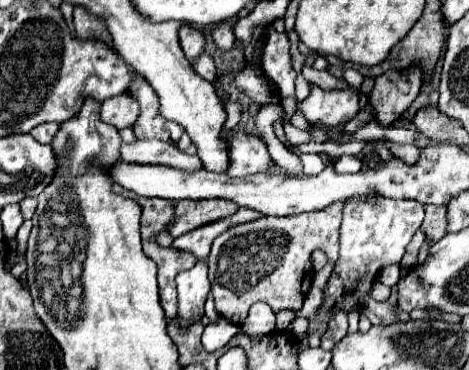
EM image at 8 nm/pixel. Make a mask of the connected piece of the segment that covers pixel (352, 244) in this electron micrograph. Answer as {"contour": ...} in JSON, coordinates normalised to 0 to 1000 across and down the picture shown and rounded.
{"contour":[[[804,535],[804,541],[740,541],[731,557],[731,600],[727,600],[727,697],[719,719],[710,724],[697,789],[693,789],[693,822],[684,838],[659,859],[659,897],[680,892],[693,897],[693,876],[710,849],[731,832],[736,843],[774,843],[791,838],[812,859],[812,876],[838,876],[846,870],[846,811],[829,805],[821,816],[804,816],[787,800],[791,762],[804,751],[817,719],[851,714],[868,659],[876,654],[881,632],[893,622],[902,600],[902,557],[881,541],[829,541],[829,535]]]}

